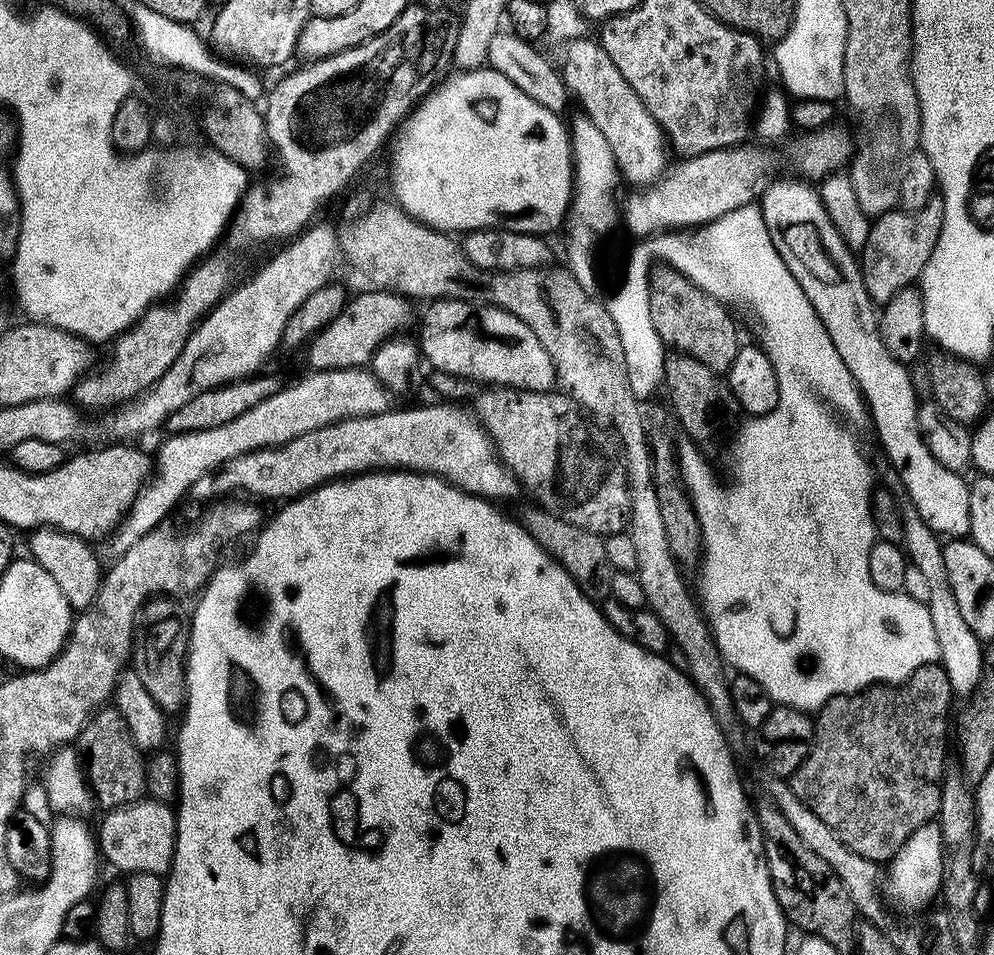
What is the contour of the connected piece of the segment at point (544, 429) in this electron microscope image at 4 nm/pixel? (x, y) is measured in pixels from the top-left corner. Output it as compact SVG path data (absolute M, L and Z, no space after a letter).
M488 386L483 391L476 400L474 415L488 432L504 467L515 474L521 489L525 493L529 492L539 507L553 512L555 516L574 526L582 526L582 530L590 530L601 538L627 529L630 506L628 483L622 456L611 431L589 419L580 405L560 390L522 392L503 386Z

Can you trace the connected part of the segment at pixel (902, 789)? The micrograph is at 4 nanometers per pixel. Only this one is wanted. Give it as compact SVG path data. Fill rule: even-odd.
M939 662L918 666L910 678L906 678L902 683L895 686L873 686L865 688L863 692L854 692L851 696L835 696L827 700L822 707L818 709L814 716L814 731L812 733L812 749L808 751L808 757L798 766L798 770L790 777L790 783L794 794L854 850L854 854L862 854L862 858L870 858L877 862L891 861L898 849L924 824L931 824L940 815L940 786L946 775L944 769L944 735L950 732L950 712L948 716L948 707L954 701L954 693L950 686L950 678L946 670Z

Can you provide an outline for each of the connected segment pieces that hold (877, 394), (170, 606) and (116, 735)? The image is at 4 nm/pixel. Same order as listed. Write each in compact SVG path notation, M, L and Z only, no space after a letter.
M773 179L764 189L764 195L760 197L758 205L765 218L766 228L770 238L774 242L774 250L786 262L786 270L794 274L794 282L802 286L802 294L810 298L810 306L822 318L822 326L826 326L826 334L830 334L830 342L834 342L834 350L842 354L842 362L854 374L854 382L860 387L866 412L872 415L872 424L876 427L876 436L880 439L880 448L888 455L900 484L904 487L907 503L914 506L914 510L930 526L936 530L936 535L941 538L964 538L970 530L970 494L968 485L961 473L954 470L946 470L934 454L926 446L926 442L920 433L918 426L918 399L916 400L916 388L912 385L912 376L909 365L898 362L893 358L890 350L886 350L880 337L880 321L877 309L872 303L870 294L866 294L866 286L862 282L860 262L855 251L848 248L846 242L835 229L826 206L820 201L819 191L811 183L803 179L776 180Z
M160 594L140 605L136 622L132 625L132 655L130 668L142 678L146 691L165 715L179 713L188 695L188 639L190 638L190 616L180 605L181 601Z
M104 706L89 719L74 741L78 749L84 778L101 809L122 808L134 804L145 795L144 762L141 749L130 738L130 730L115 706Z

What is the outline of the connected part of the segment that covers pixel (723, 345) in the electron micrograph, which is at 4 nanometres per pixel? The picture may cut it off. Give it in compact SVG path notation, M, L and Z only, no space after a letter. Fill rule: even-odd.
M667 266L652 268L649 300L652 330L661 345L685 352L690 358L698 358L702 366L710 366L710 370L718 374L727 373L742 347L742 340L728 313L731 311L721 301L715 300L709 292L702 291L675 268Z

